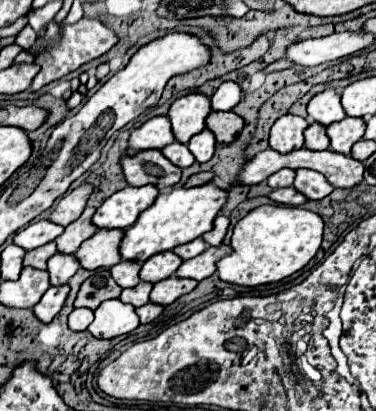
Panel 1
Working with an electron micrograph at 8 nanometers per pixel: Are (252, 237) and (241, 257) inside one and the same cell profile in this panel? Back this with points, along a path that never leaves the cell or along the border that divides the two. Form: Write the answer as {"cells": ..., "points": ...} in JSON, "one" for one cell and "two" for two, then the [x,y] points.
{"cells":"one","points":[[248,246]]}

